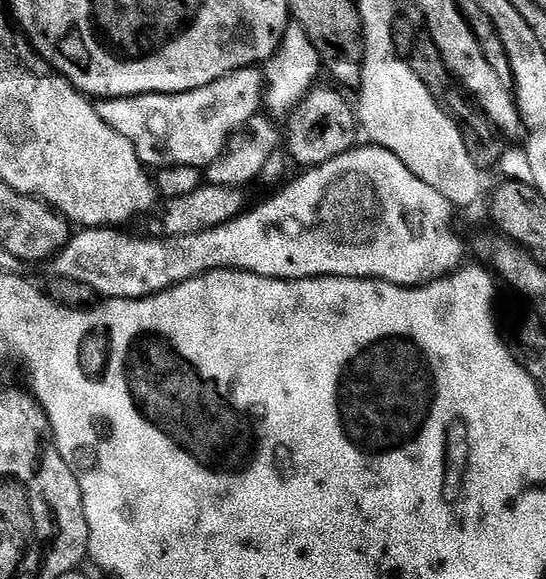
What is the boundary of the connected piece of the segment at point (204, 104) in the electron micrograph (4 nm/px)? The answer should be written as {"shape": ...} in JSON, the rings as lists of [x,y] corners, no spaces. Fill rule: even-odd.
{"shape":[[[258,68],[238,69],[213,83],[200,89],[184,93],[146,93],[136,97],[112,97],[103,99],[95,105],[97,115],[113,127],[137,151],[137,155],[148,167],[164,167],[172,165],[193,165],[206,167],[217,160],[227,147],[227,141],[232,133],[237,132],[242,125],[249,123],[260,112],[265,101],[265,82]]]}

